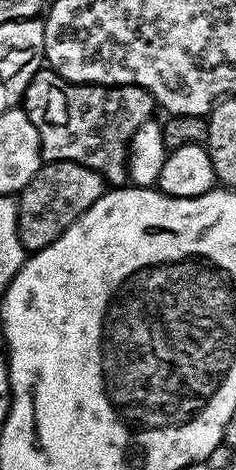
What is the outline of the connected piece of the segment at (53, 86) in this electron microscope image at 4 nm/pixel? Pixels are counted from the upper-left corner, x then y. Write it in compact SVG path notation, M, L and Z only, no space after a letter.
M52 68L39 70L34 80L30 80L22 99L22 109L40 137L40 156L44 162L77 162L97 170L116 188L129 181L126 169L128 144L140 125L153 117L152 106L154 99L143 86L75 86L59 78Z

